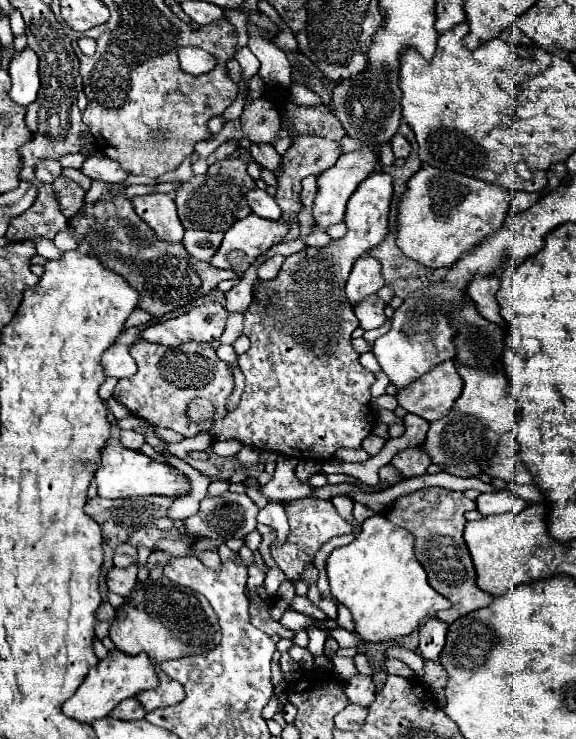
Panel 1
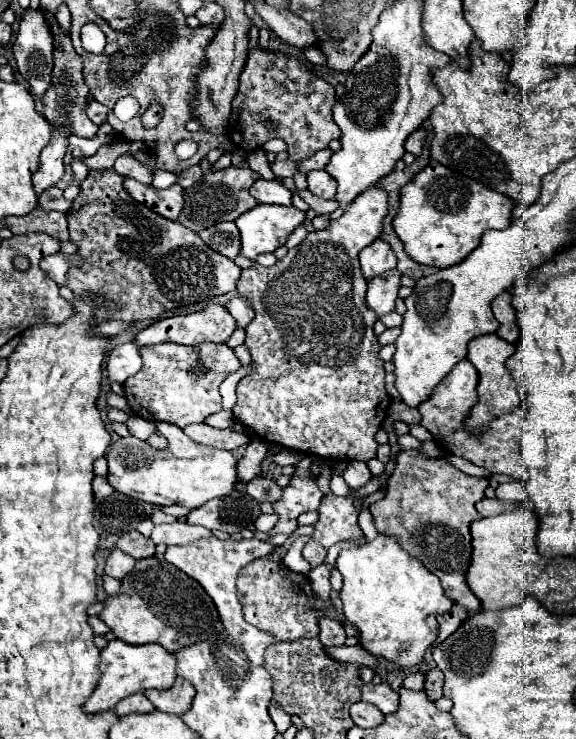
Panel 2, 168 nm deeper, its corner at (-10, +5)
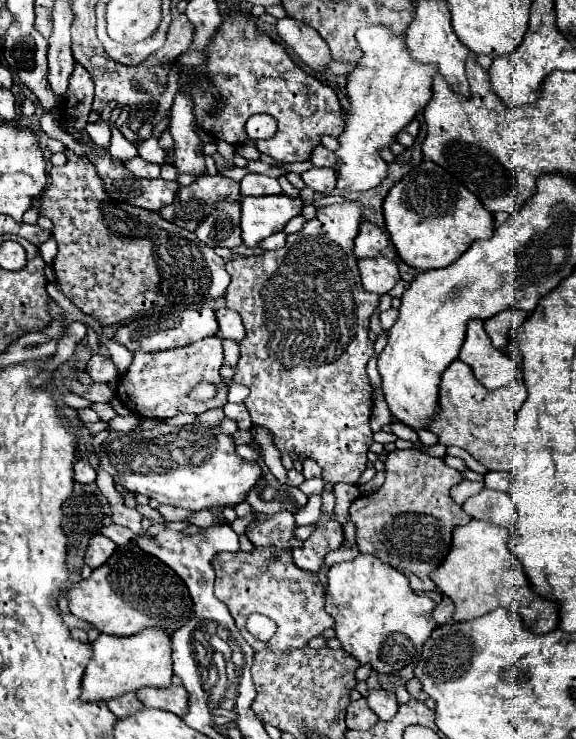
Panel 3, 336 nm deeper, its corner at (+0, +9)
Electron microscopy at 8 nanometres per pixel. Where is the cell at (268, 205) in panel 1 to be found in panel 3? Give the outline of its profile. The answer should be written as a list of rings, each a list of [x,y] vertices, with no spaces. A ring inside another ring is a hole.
[[[246,174],[240,180],[242,194],[244,196],[272,196],[272,194],[282,194],[282,188],[276,178],[264,176],[264,174]]]

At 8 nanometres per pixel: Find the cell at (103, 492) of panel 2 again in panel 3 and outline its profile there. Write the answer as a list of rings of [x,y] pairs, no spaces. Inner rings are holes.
[[[82,458],[74,464],[74,480],[80,484],[90,484],[96,480],[96,470],[90,466],[90,462],[86,458]]]

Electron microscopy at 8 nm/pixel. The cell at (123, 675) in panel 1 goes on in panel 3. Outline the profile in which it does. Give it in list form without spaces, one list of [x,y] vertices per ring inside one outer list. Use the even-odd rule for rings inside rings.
[[[144,630],[142,634],[134,634],[128,638],[100,634],[92,644],[92,658],[84,672],[82,680],[82,700],[84,702],[100,702],[110,700],[124,692],[136,692],[144,686],[166,688],[172,678],[172,650],[170,636],[162,634],[162,630]]]

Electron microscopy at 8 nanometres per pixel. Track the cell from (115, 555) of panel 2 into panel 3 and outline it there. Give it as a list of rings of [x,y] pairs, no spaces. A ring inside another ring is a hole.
[[[96,534],[88,544],[84,562],[90,568],[100,568],[114,554],[114,550],[116,550],[116,546],[114,546],[114,542],[110,542],[110,538],[106,538],[102,534]]]

